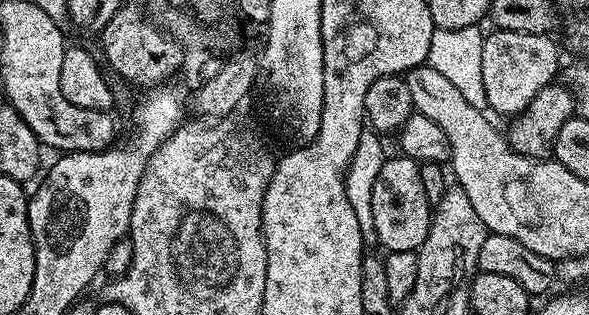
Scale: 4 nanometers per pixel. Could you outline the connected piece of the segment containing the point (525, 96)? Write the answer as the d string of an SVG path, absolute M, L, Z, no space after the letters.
M500 31L484 34L481 42L481 81L485 81L487 107L499 115L514 117L541 93L550 83L556 82L559 71L559 47L550 34L534 35L524 31Z

